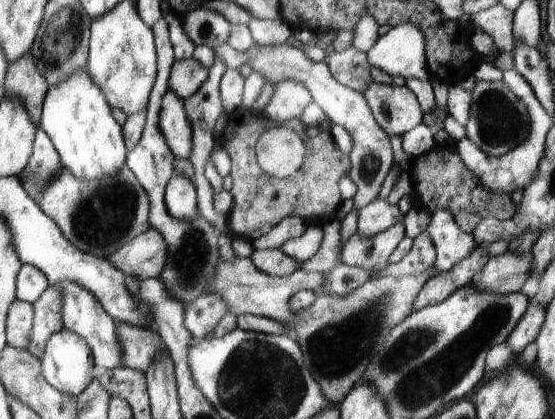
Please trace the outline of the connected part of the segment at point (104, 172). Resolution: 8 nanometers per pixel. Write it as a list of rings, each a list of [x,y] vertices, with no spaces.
[[[87,69],[50,85],[40,127],[53,139],[63,164],[81,180],[99,181],[103,177],[114,176],[128,162],[130,150],[124,126],[116,119],[114,108],[105,91]]]

